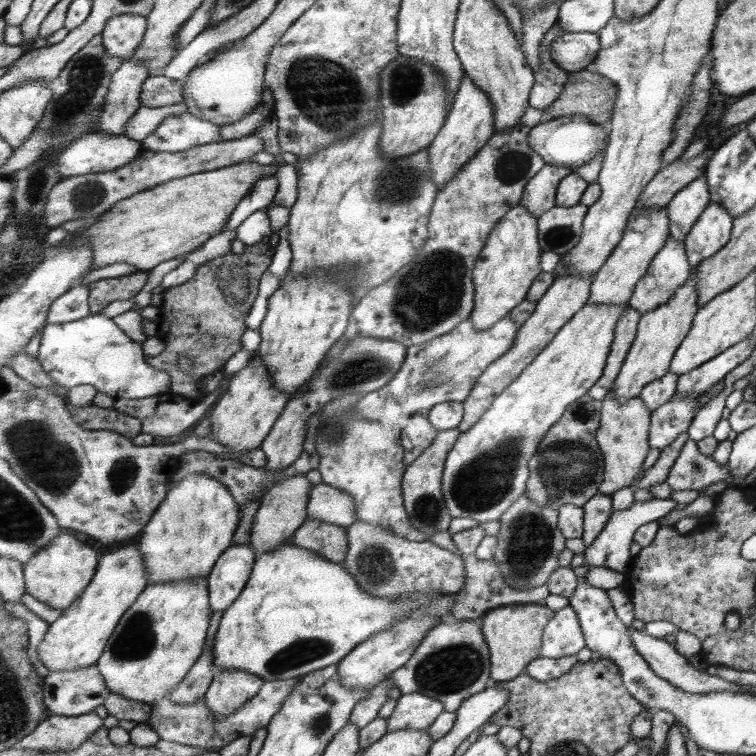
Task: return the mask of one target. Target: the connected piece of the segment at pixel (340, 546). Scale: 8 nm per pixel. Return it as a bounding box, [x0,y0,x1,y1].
[294,519,352,563]

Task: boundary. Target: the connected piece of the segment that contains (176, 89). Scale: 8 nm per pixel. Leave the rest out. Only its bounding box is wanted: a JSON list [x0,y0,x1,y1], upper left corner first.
[142,73,185,108]

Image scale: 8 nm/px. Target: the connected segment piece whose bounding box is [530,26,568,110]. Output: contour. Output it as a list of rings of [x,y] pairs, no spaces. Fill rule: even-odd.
[[[555,26],[544,36],[543,46],[539,48],[540,68],[534,73],[535,86],[531,88],[530,105],[532,108],[543,110],[550,106],[561,95],[564,84],[568,81],[568,73],[558,68],[550,58],[552,42],[564,34],[564,30]]]

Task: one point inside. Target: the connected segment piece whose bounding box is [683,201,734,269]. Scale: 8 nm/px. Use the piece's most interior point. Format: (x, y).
(712, 230)

